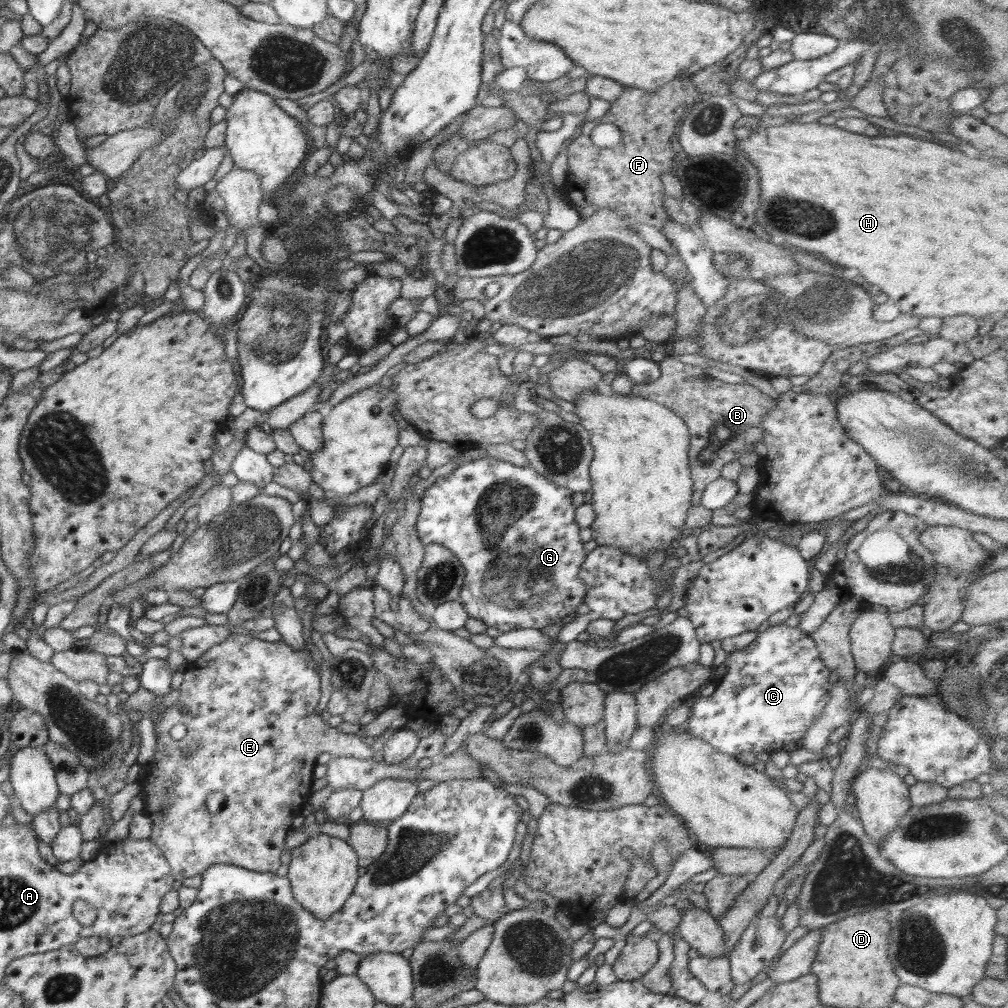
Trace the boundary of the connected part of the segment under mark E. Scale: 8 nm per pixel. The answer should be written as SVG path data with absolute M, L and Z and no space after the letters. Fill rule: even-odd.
M234 633L226 637L224 642L209 648L200 658L187 662L187 668L183 672L184 679L179 686L180 697L175 705L166 707L159 720L154 723L157 745L155 754L148 764L141 766L144 770L142 778L135 783L140 786L140 796L144 799L143 814L152 822L151 842L160 849L173 870L175 880L182 881L184 878L192 878L196 874L201 874L206 867L213 864L227 864L239 866L246 870L253 870L261 873L276 873L281 865L280 854L284 849L287 831L290 830L292 822L296 816L302 814L305 805L313 794L312 786L314 781L313 771L317 765L317 759L324 752L328 752L336 758L356 758L360 760L373 760L376 752L372 751L371 745L365 743L359 734L341 733L337 727L329 727L328 723L316 713L316 706L320 702L320 675L316 672L316 663L310 657L310 651L297 651L282 640L272 643L261 640L253 635L242 636ZM175 724L186 726L186 737L181 740L172 739L170 729ZM212 792L222 792L224 794L224 804L222 810L216 814L209 814L204 808L206 796Z

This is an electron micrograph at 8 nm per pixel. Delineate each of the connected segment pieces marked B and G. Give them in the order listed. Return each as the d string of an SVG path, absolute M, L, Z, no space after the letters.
M675 356L660 362L658 380L632 385L632 395L647 398L673 410L688 427L689 469L693 484L691 506L700 505L704 489L721 477L721 468L749 450L760 451L762 420L777 401L747 382L731 384L708 375L704 368L682 364Z
M460 453L454 459L458 461L458 466L452 473L436 477L432 482L428 481L420 486L418 494L421 507L415 527L422 544L434 543L445 546L452 551L452 554L462 564L465 571L465 579L459 594L459 601L469 616L482 620L488 627L498 628L503 633L523 628L535 628L540 632L545 626L560 622L562 618L572 614L582 604L587 589L581 578L578 578L578 572L580 572L580 568L582 568L582 564L586 560L586 554L584 553L584 543L580 540L580 528L575 524L577 506L574 506L572 500L573 492L538 474L530 466L514 466L514 463L504 462L490 455L480 458L474 454Z

